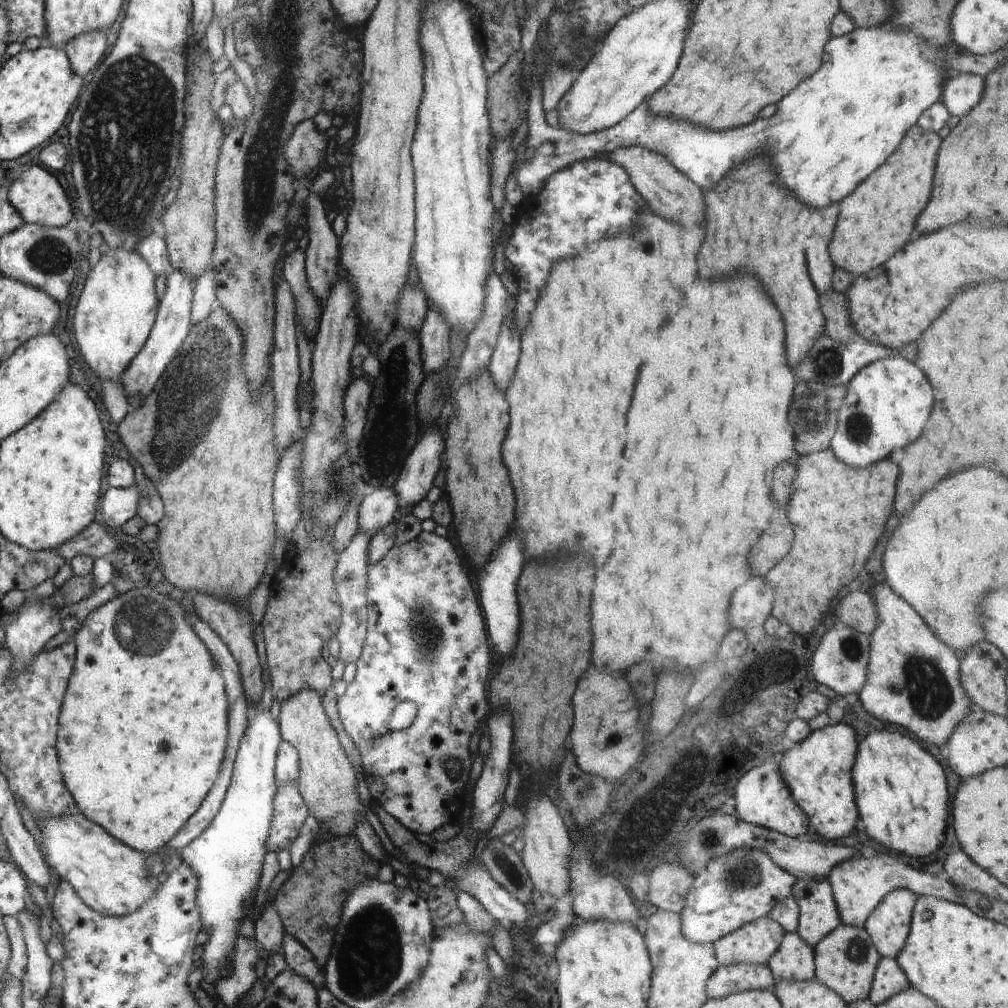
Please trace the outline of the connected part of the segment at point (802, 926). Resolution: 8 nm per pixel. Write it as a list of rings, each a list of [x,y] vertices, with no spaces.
[[[797,879],[792,894],[799,906],[797,933],[814,948],[841,923],[831,884],[827,879]]]

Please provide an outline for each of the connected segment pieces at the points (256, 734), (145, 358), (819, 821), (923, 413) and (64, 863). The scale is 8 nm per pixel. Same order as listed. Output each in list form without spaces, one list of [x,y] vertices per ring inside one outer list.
[[[262,699],[252,705],[252,712],[248,714],[249,725],[240,741],[231,783],[221,807],[204,832],[180,850],[183,862],[194,868],[200,878],[198,902],[204,926],[210,934],[202,951],[202,961],[208,971],[214,968],[212,962],[220,962],[232,952],[234,940],[238,936],[236,930],[244,918],[244,904],[255,896],[254,890],[258,888],[268,852],[273,798],[278,787],[275,760],[282,742],[280,729],[270,714],[269,705],[268,700],[262,702]]]
[[[173,270],[169,274],[166,279],[166,291],[162,301],[160,301],[159,314],[156,317],[151,336],[148,337],[147,344],[143,346],[142,352],[131,362],[130,368],[119,378],[127,401],[133,395],[144,400],[154,390],[156,382],[164,374],[166,366],[171,364],[174,358],[178,356],[179,350],[191,330],[194,292],[194,276],[188,274],[188,271]]]
[[[841,721],[826,725],[786,748],[779,763],[779,771],[793,799],[808,815],[815,832],[825,840],[839,841],[856,830],[859,812],[852,778],[858,746],[855,735],[856,730]]]
[[[898,352],[865,366],[844,388],[846,394],[839,406],[837,427],[829,448],[838,460],[852,468],[868,468],[880,462],[882,458],[888,458],[892,450],[904,448],[908,442],[914,442],[922,434],[924,422],[928,422],[934,404],[932,386],[926,380],[926,376],[920,372],[916,364],[912,364],[912,361],[908,361]]]
[[[78,812],[67,817],[56,817],[52,815],[44,818],[45,822],[39,827],[42,834],[40,846],[47,864],[50,864],[58,873],[60,880],[68,881],[75,887],[76,894],[83,899],[92,910],[98,911],[101,915],[112,917],[123,917],[141,909],[158,892],[158,880],[152,875],[148,880],[147,854],[137,851],[133,847],[120,842],[112,834],[104,830],[104,827],[88,820],[86,816]]]

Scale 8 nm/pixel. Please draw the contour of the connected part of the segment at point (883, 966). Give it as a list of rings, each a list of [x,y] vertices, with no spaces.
[[[881,957],[875,968],[869,999],[875,1005],[879,1005],[910,986],[906,974],[896,959]]]

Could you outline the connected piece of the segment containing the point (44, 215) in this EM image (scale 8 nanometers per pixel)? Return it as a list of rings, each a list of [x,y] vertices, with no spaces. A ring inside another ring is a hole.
[[[32,165],[29,170],[10,182],[7,187],[7,199],[20,213],[25,223],[47,227],[66,227],[66,224],[72,220],[72,208],[70,208],[70,202],[62,190],[62,186],[50,172],[46,172],[40,166]]]

